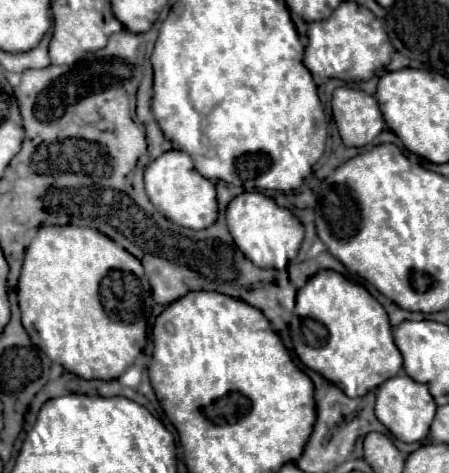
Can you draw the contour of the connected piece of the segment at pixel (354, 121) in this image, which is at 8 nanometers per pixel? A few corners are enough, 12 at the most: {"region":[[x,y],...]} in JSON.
{"region":[[337,88],[331,106],[347,146],[367,146],[385,128],[377,100]]}

